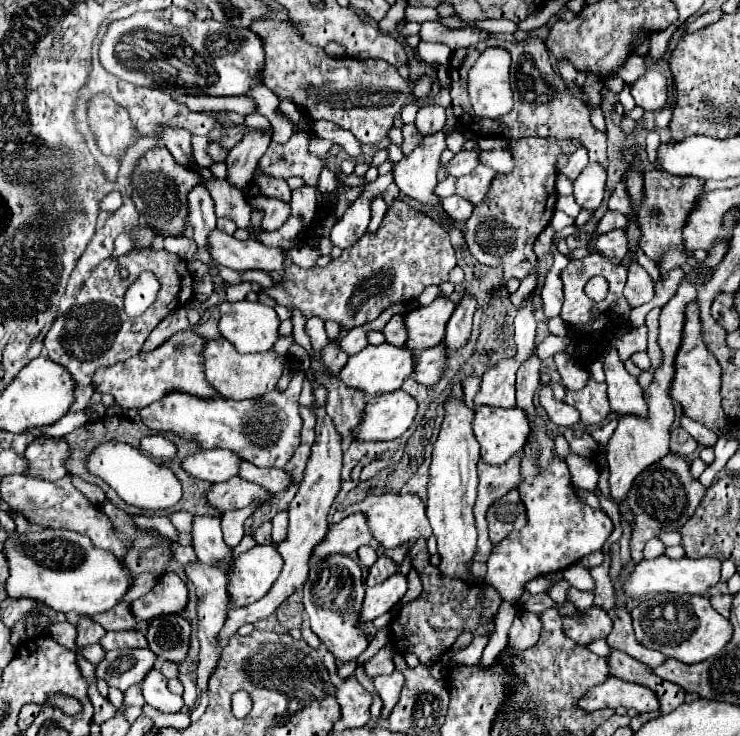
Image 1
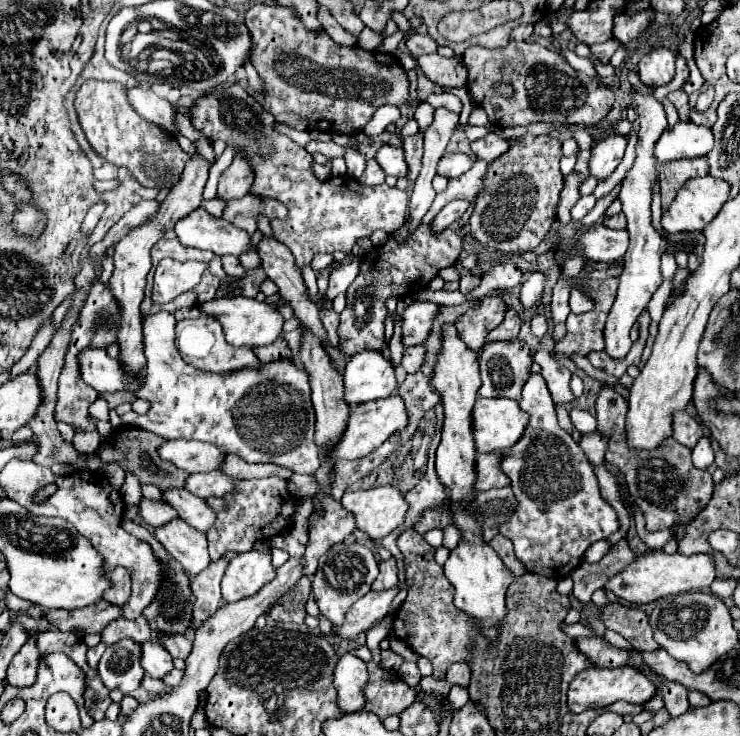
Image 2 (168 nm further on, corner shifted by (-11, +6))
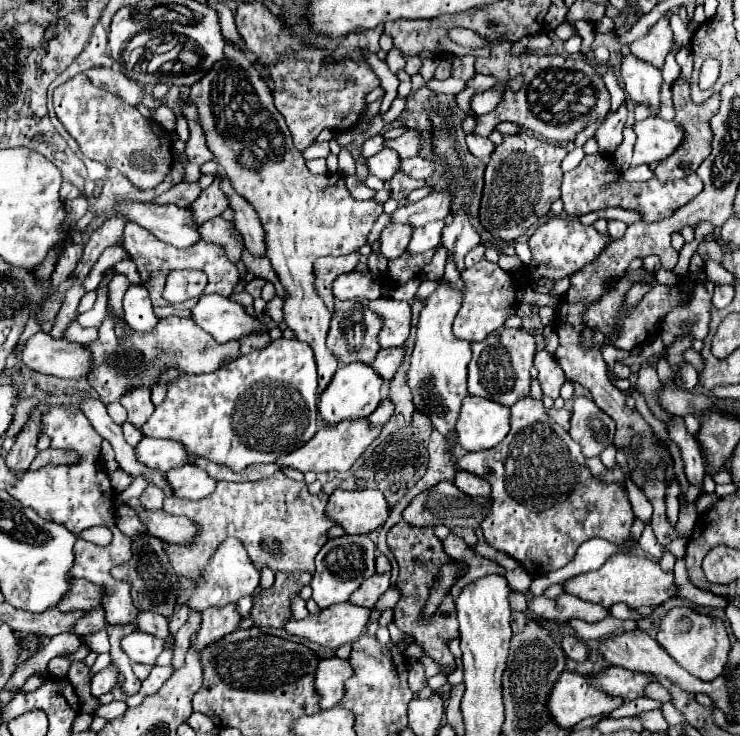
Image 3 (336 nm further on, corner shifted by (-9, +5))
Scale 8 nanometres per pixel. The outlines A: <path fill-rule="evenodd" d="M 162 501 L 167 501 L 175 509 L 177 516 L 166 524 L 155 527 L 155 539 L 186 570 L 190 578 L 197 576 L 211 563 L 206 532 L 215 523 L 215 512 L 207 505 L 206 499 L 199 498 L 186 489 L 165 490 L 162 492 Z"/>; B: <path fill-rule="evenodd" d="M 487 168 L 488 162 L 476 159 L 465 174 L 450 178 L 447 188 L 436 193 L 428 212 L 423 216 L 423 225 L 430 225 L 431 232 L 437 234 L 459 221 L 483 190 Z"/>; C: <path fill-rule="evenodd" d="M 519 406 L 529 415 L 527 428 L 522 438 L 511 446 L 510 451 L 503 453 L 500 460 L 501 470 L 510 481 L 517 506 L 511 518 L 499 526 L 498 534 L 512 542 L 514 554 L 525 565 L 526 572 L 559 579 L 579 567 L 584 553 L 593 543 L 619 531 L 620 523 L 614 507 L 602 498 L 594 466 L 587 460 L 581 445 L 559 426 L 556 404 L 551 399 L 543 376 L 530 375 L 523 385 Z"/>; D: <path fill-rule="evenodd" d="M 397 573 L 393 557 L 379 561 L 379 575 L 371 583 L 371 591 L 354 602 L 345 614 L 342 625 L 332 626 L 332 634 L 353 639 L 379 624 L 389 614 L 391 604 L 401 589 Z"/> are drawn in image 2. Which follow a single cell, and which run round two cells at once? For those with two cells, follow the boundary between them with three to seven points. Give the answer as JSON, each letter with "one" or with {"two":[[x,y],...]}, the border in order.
{"A":{"two":[[177,515],[191,525],[205,533]]},"B":{"two":[[470,203],[465,199],[449,201],[432,218],[430,225]]},"C":"one","D":{"two":[[399,586],[385,589],[371,591]]}}

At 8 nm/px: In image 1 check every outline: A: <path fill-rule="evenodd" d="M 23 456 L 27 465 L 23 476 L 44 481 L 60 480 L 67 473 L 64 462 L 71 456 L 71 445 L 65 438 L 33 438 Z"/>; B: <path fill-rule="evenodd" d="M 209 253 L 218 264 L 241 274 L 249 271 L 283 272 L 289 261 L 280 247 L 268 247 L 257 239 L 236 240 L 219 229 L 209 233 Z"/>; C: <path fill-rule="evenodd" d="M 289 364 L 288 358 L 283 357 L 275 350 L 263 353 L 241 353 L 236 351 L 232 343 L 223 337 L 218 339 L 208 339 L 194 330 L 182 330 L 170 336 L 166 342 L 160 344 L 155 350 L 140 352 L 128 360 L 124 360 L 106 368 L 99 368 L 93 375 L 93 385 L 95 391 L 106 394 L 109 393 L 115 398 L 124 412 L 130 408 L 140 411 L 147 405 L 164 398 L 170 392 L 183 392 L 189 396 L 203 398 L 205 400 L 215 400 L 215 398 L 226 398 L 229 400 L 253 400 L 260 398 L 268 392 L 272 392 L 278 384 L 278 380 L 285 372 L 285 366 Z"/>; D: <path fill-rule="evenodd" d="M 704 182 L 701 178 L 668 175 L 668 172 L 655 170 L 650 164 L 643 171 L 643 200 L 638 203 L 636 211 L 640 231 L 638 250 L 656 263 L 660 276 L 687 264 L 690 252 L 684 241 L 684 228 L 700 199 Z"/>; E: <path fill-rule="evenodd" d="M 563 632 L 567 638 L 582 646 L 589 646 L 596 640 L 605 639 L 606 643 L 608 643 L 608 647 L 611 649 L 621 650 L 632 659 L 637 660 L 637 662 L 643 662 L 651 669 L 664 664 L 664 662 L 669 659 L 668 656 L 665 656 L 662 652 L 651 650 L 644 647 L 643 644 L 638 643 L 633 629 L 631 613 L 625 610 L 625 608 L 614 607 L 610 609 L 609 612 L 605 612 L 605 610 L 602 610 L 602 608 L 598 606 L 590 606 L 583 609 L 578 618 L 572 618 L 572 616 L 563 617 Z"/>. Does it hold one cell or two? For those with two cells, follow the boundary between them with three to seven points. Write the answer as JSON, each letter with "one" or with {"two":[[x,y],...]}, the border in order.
{"A":"one","B":"one","C":{"two":[[207,340],[202,351],[204,375],[207,381],[222,396]]},"D":"one","E":{"two":[[607,612],[612,624],[608,635],[604,638]]}}

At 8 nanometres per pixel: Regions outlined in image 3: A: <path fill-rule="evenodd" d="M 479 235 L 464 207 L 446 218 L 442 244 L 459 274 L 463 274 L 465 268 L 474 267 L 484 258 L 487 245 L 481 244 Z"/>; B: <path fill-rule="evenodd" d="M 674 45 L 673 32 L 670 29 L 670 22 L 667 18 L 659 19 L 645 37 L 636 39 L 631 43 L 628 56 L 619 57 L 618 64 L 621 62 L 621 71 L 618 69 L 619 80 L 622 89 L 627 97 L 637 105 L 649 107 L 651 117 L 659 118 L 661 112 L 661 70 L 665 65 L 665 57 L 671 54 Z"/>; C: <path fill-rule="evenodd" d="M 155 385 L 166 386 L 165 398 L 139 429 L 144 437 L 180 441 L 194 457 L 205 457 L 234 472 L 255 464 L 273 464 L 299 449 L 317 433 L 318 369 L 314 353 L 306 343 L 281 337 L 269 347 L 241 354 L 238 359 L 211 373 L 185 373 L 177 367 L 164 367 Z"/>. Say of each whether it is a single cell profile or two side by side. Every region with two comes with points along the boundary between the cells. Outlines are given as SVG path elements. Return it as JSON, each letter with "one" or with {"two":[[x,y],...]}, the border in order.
{"A":{"two":[[480,244],[471,248],[464,255],[463,263],[466,267]]},"B":{"two":[[629,54],[641,61],[648,62],[660,70]]},"C":"one"}

